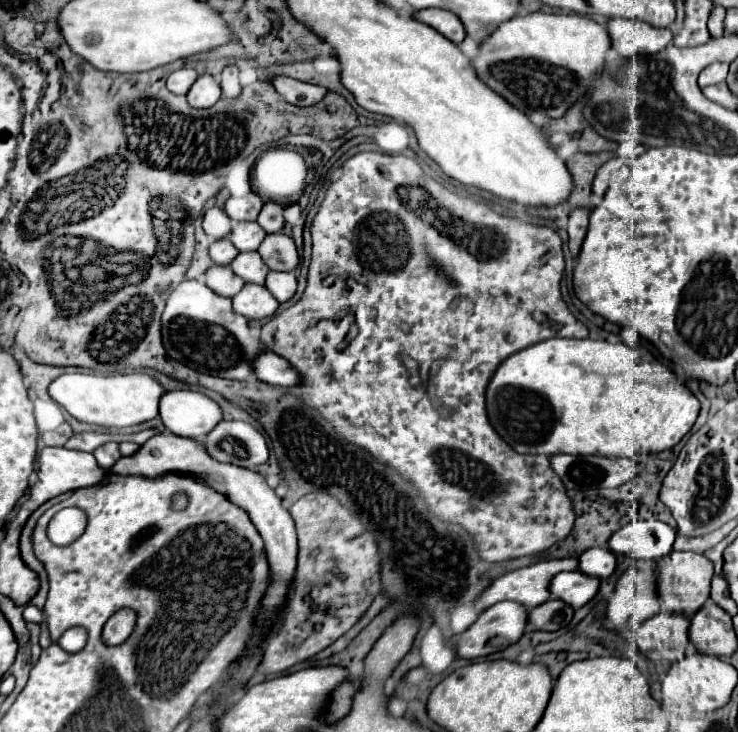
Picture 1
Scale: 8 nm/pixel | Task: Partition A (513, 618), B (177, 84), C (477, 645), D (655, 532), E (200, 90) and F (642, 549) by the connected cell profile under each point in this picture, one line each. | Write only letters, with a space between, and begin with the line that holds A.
A C
B
D F
E

